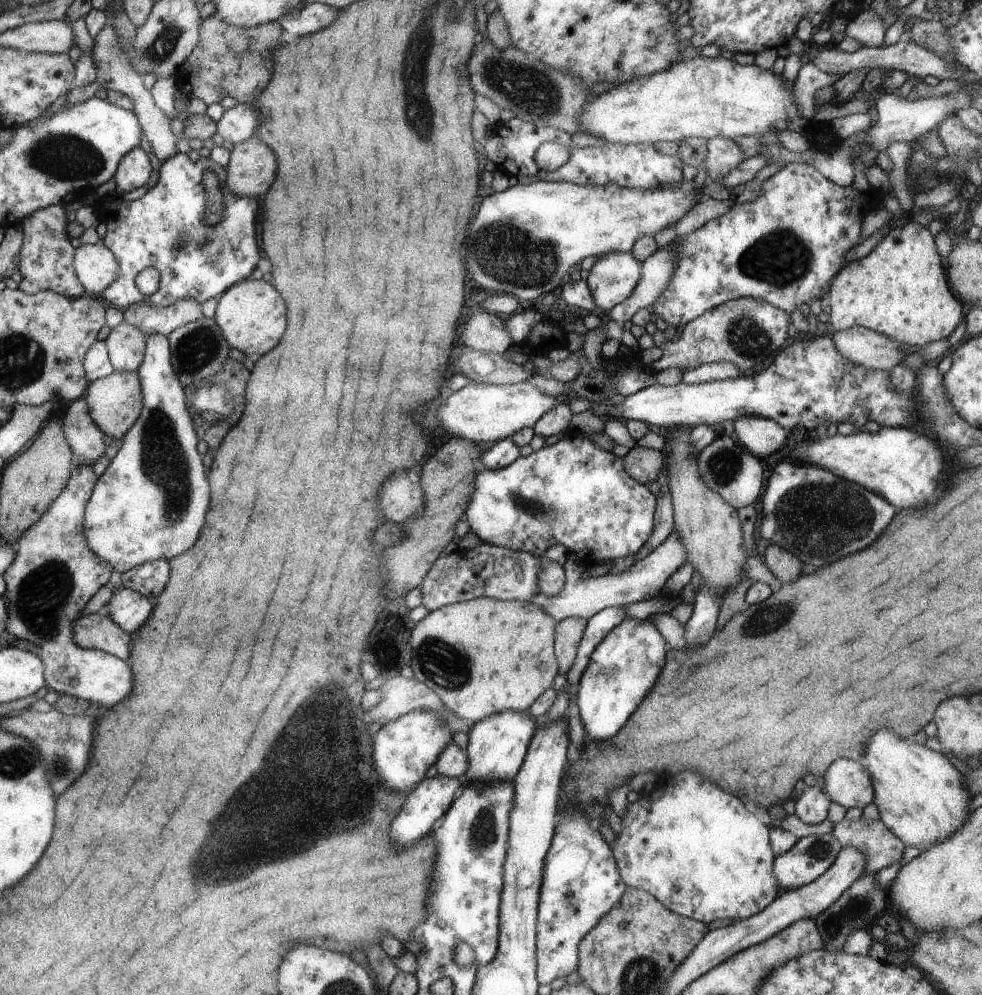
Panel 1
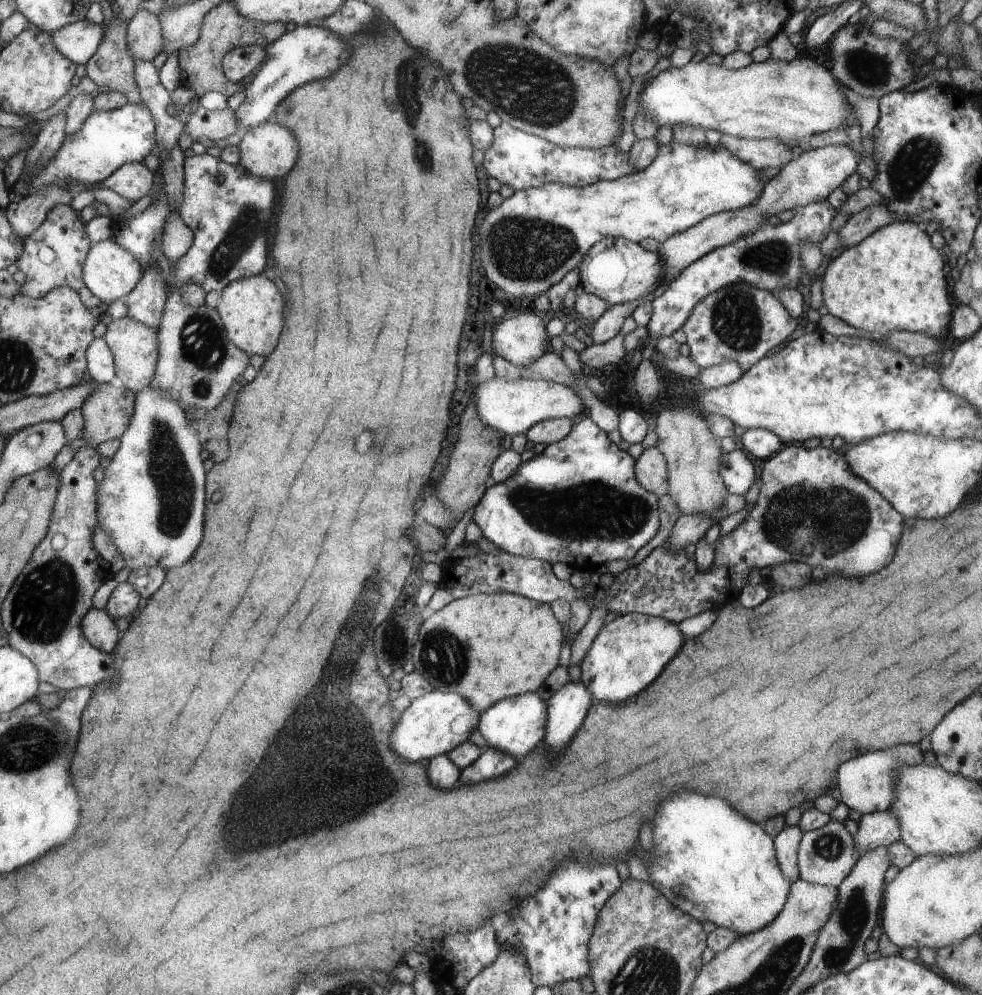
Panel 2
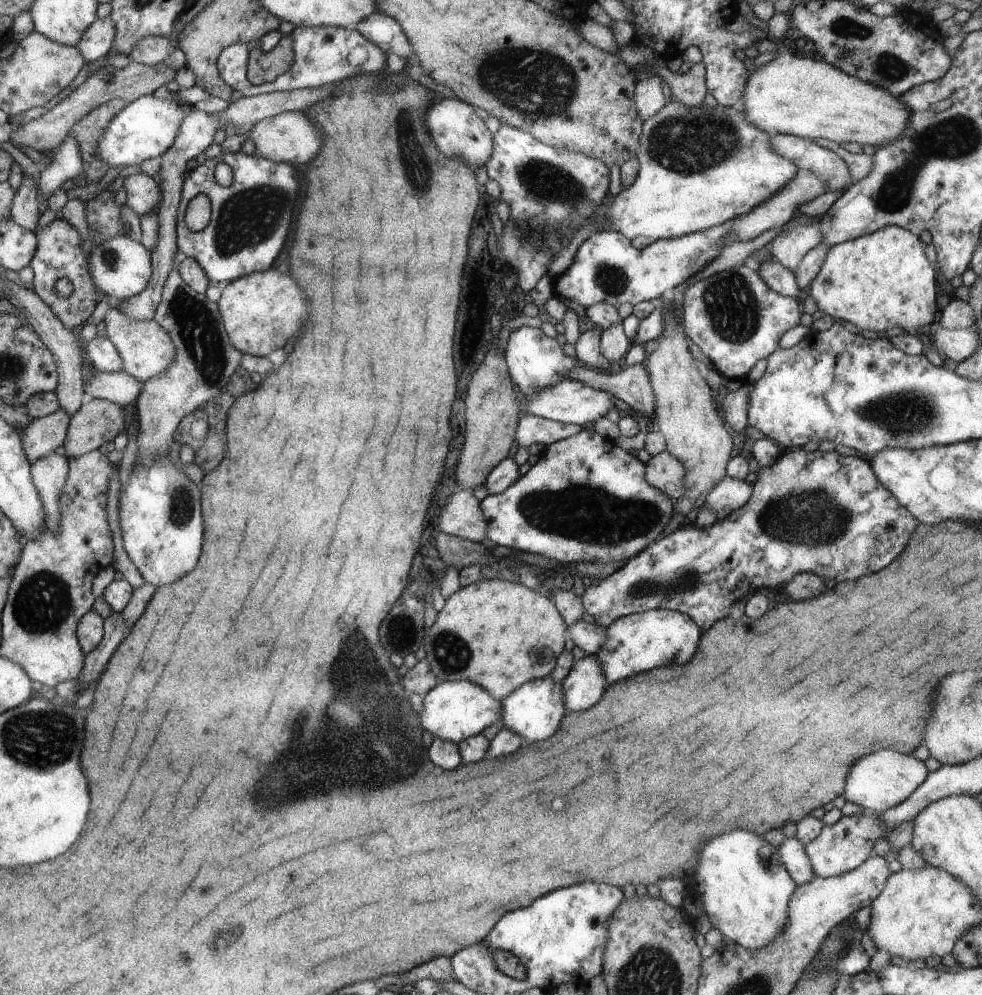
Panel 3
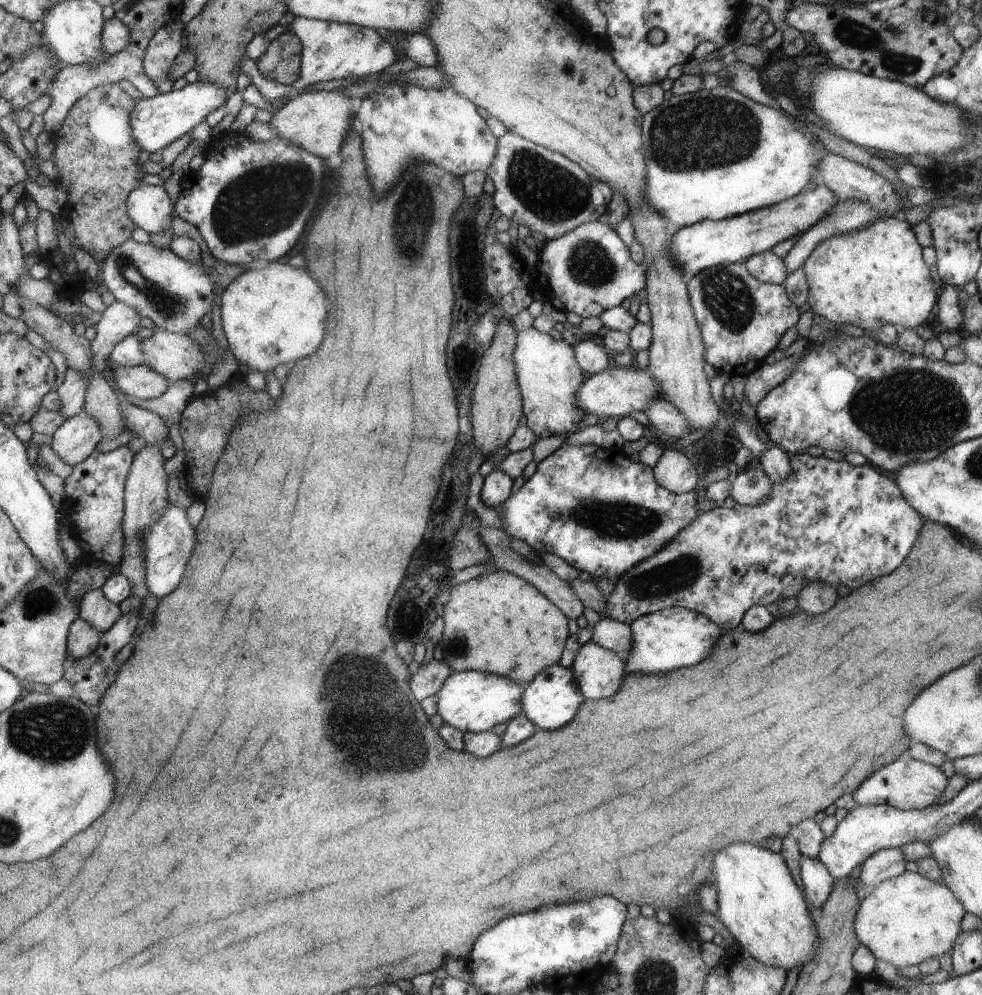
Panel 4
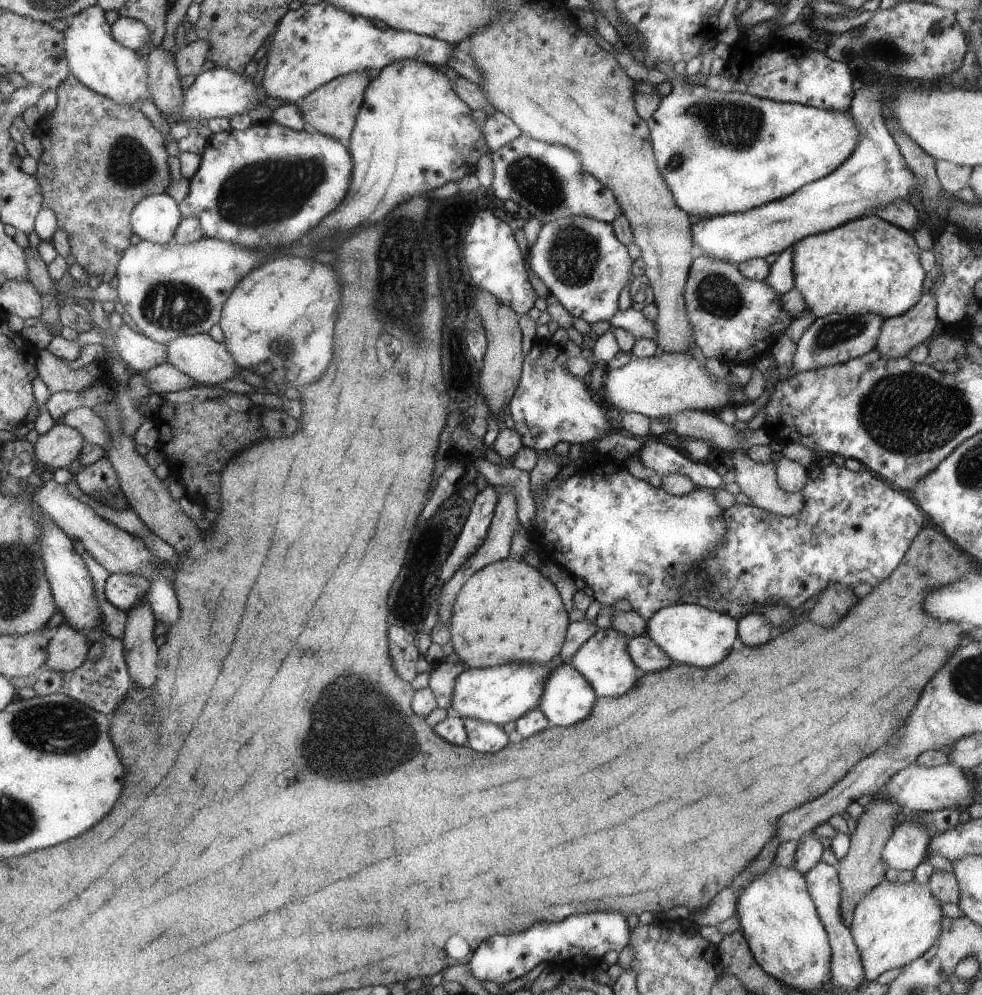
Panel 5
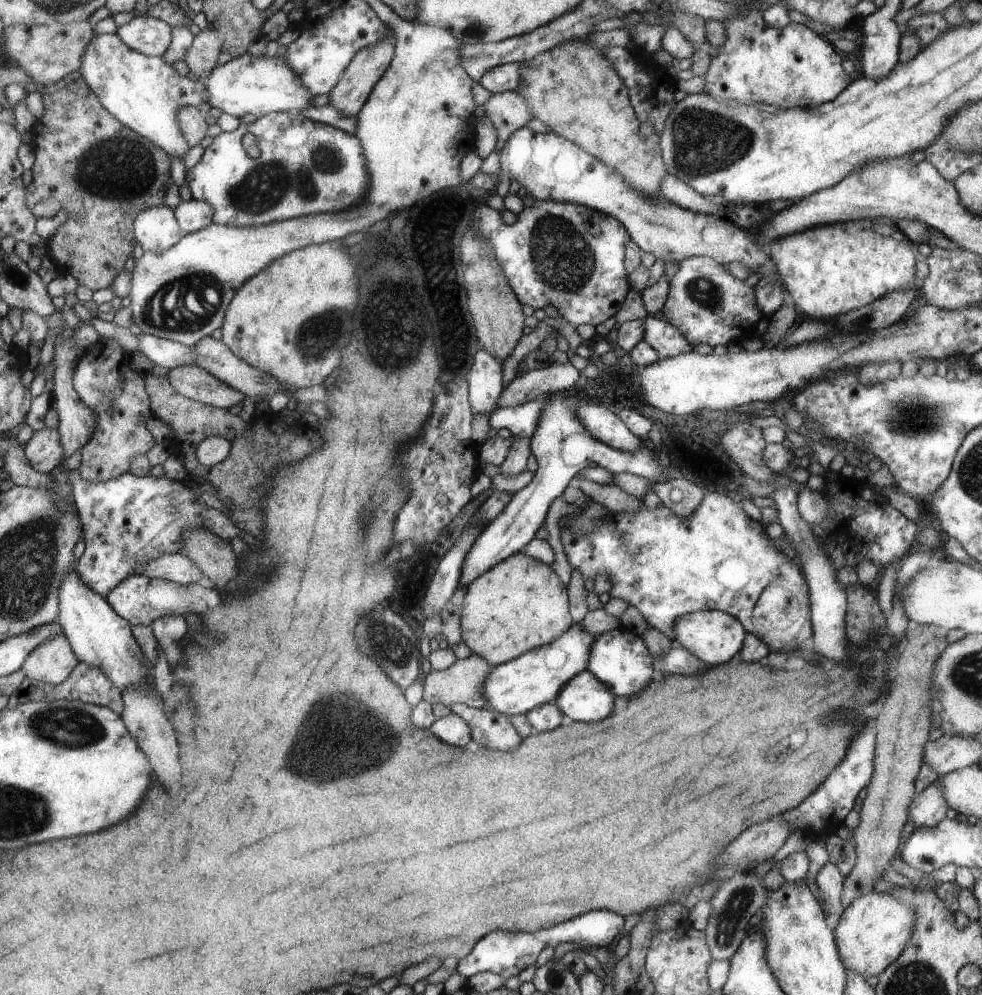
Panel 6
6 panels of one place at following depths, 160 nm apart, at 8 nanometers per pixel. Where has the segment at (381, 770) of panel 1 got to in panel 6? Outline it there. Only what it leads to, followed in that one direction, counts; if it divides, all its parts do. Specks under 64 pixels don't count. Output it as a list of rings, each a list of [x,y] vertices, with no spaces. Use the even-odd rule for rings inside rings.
[[[574,623],[573,627],[570,627],[568,631],[552,642],[533,648],[509,663],[495,666],[493,672],[487,677],[483,685],[483,695],[496,712],[506,713],[509,717],[514,714],[526,714],[541,704],[554,703],[569,680],[574,679],[581,672],[587,670],[590,664],[591,647],[595,642],[595,638],[596,636],[582,623]]]

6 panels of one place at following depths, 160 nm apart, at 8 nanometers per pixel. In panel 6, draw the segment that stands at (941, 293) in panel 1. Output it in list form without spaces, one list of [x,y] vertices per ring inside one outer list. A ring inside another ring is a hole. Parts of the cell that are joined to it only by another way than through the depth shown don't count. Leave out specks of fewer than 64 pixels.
[[[872,219],[818,225],[804,232],[773,240],[766,246],[774,268],[792,297],[801,317],[835,320],[840,315],[866,306],[887,292],[919,282],[915,264],[920,260],[918,245],[902,232],[882,236],[872,230]]]

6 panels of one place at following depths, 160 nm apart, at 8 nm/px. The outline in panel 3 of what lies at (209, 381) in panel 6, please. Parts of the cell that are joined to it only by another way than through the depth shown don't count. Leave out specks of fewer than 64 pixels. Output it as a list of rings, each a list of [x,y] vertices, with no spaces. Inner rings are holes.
[[[122,369],[109,373],[96,371],[83,390],[92,399],[106,399],[125,407],[137,401],[143,386],[144,381],[131,377]]]

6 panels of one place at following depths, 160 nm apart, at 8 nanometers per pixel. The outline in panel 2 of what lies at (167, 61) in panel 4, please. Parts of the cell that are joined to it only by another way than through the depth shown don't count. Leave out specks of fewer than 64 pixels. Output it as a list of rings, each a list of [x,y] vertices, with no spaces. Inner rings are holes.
[[[138,11],[127,26],[127,47],[136,61],[153,61],[163,51],[160,19],[151,12]]]

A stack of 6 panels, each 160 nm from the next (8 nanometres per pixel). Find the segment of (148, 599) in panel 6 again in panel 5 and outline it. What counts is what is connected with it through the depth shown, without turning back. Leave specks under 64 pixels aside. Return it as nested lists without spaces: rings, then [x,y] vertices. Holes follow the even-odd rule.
[[[111,573],[104,585],[104,594],[107,601],[113,604],[118,610],[128,613],[131,609],[136,607],[144,598],[146,598],[147,591],[150,588],[151,582],[146,577],[137,577],[134,575],[123,575],[120,573]]]

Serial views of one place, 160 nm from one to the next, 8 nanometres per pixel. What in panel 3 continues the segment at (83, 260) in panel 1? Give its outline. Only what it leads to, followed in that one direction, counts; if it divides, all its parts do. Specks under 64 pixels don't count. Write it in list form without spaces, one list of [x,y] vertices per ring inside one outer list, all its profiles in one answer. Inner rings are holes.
[[[117,236],[104,241],[91,250],[90,274],[96,286],[105,296],[116,296],[118,300],[126,300],[140,295],[152,283],[152,252],[142,243],[130,239],[129,236]]]

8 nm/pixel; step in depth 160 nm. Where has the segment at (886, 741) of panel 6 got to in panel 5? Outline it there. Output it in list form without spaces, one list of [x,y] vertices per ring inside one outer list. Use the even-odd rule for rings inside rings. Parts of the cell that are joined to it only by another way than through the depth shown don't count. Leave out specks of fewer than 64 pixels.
[[[872,799],[869,805],[863,807],[863,812],[857,820],[857,826],[849,838],[851,845],[845,858],[839,860],[837,871],[841,882],[841,915],[846,926],[850,926],[853,912],[857,904],[869,894],[873,888],[885,882],[885,874],[890,870],[883,859],[883,849],[893,836],[900,805],[890,799]]]

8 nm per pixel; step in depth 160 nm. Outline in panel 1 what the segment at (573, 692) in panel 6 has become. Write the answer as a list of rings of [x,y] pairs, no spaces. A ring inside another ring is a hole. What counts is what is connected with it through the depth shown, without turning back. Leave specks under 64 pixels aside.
[[[529,709],[495,712],[472,724],[469,730],[469,770],[466,782],[494,782],[494,780],[512,781],[525,764],[529,744],[536,734],[540,718],[535,717]]]

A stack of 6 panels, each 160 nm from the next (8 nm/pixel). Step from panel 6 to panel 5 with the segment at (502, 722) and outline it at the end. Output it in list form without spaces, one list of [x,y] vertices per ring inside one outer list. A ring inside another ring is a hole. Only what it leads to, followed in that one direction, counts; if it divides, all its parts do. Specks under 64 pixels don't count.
[[[463,719],[468,746],[478,752],[498,752],[508,744],[508,734],[502,725],[480,719]]]

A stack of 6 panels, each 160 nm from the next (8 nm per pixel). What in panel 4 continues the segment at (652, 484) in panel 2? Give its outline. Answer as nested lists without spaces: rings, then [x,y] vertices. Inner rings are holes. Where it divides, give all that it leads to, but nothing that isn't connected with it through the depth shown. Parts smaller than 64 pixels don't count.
[[[665,449],[653,471],[664,488],[678,495],[694,491],[698,482],[694,464],[683,453],[674,449]]]

